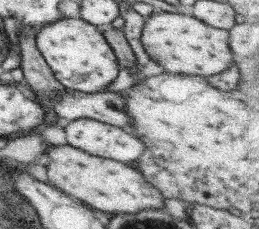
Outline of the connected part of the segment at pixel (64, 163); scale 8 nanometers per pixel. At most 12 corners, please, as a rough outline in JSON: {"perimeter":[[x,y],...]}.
{"perimeter":[[66,143],[44,149],[52,185],[105,213],[162,210],[141,173]]}

